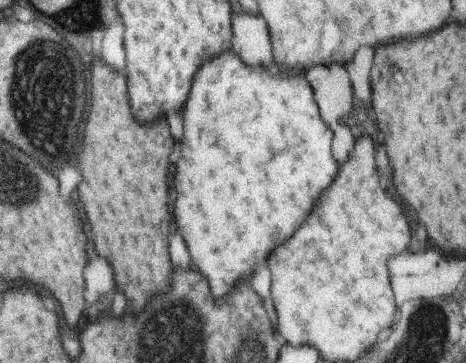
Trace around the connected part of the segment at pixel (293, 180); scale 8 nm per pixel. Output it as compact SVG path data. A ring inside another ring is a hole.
M232 52L202 66L198 80L194 80L194 96L184 112L182 156L174 180L178 196L174 218L192 264L206 272L218 303L300 228L320 194L337 178L331 144L332 130L322 122L306 78L296 74L270 78L268 70L248 68Z

